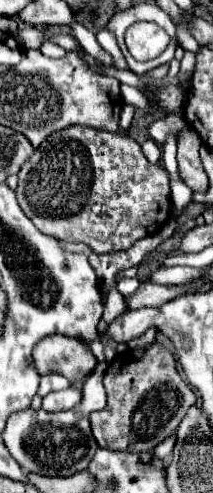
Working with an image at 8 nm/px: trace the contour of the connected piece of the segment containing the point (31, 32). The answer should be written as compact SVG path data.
M26 27L26 29L22 29L22 31L18 31L16 33L18 37L20 37L20 41L22 41L22 45L24 47L34 47L34 49L38 49L42 43L40 43L40 37L44 37L46 35L46 31L42 31L42 29L36 29L36 27Z

